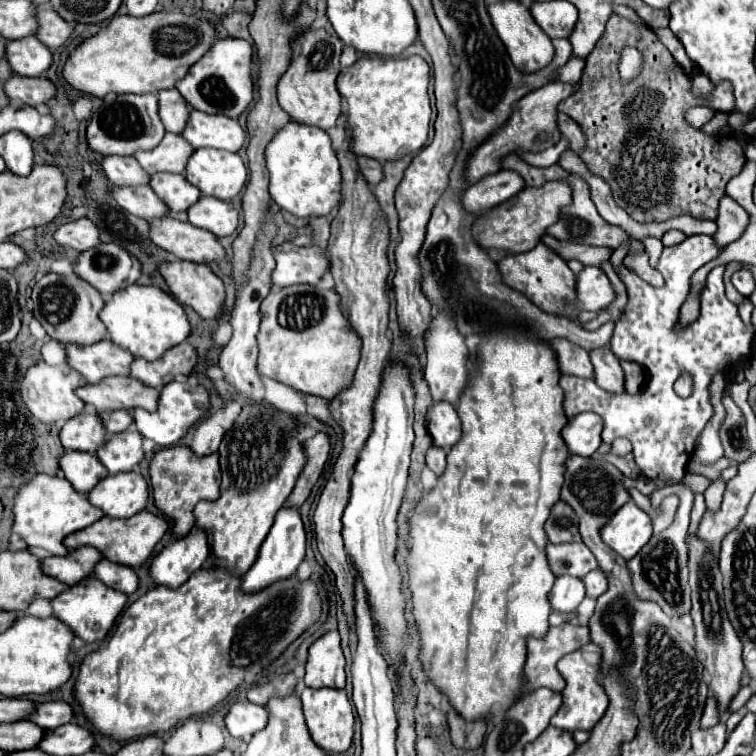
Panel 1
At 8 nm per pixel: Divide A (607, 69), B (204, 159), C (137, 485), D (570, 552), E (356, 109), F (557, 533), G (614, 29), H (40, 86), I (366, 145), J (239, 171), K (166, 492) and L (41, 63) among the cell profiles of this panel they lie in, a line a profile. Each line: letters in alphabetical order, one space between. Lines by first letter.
A G
B J
C
D
E I
F
H
K
L

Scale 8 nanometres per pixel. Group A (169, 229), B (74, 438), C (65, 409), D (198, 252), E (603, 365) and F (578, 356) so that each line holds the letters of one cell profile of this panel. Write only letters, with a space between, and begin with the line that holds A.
A D
B
C
E
F

